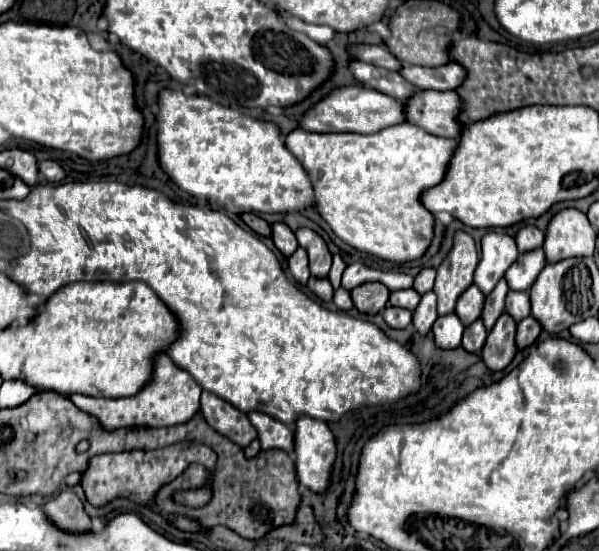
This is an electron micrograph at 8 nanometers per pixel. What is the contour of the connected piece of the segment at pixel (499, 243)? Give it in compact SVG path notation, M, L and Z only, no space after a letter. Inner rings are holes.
M489 231L481 239L481 261L475 269L475 285L489 295L497 281L505 275L505 271L519 257L515 239L501 231Z

